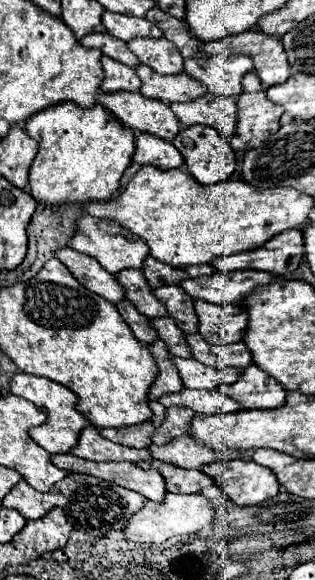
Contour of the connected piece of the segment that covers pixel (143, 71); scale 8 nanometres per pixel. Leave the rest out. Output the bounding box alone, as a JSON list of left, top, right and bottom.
[137,64,207,102]

